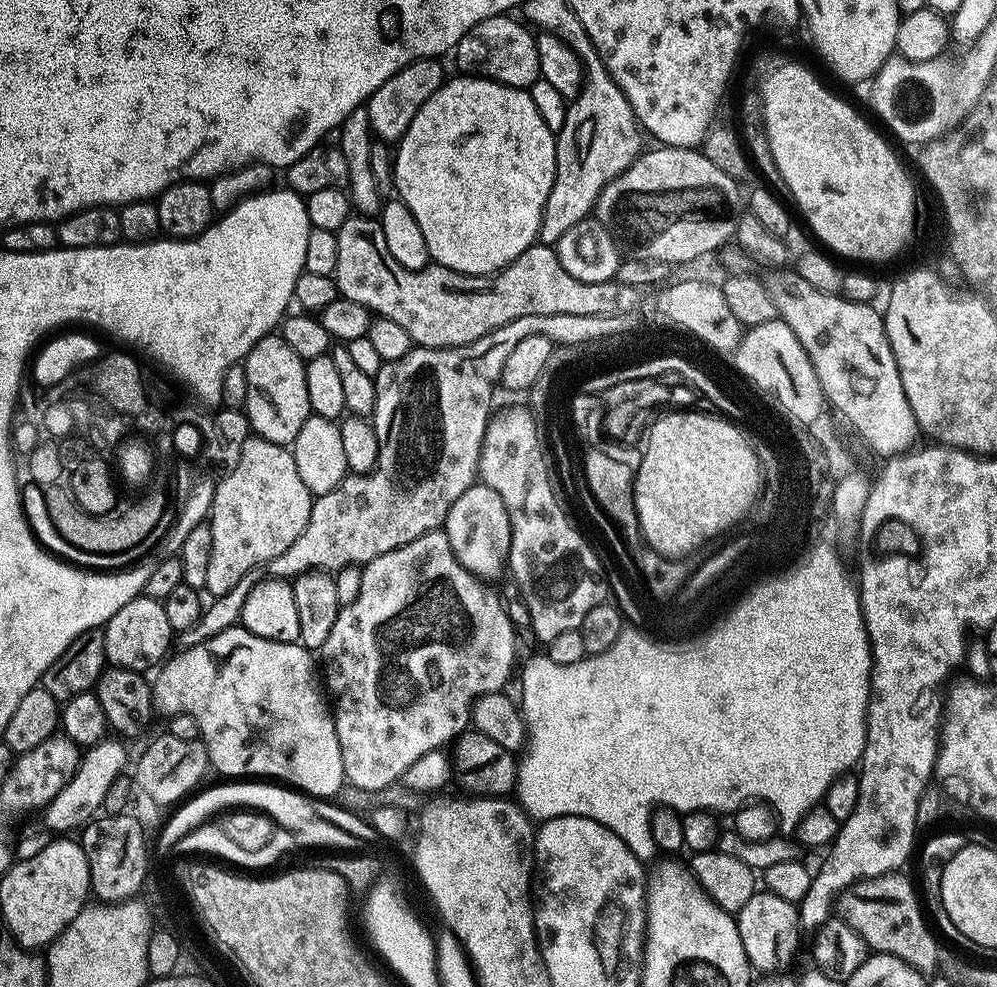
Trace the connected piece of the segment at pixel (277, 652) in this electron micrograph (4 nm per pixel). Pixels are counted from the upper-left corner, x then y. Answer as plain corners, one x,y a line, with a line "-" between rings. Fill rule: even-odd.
242,626
228,628
217,631
216,636
204,644
199,644
194,648
187,648
180,652
178,656
167,661
159,669
160,674
156,680
151,681
152,700
156,703
157,709
164,714
175,714
186,712
198,722
200,740
208,751
208,763
213,769
221,772
224,778
275,778
301,793
307,794
312,798
332,798
340,787
345,787
344,767
342,766
342,750
338,746
338,734
336,733
336,717
325,693
322,691
321,681
318,679
318,668
312,665
313,653
304,648
299,642
295,644
283,644
274,642
266,638
258,638
254,633
247,632

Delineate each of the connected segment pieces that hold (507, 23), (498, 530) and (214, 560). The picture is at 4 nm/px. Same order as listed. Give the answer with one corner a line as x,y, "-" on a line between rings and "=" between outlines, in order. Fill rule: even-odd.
508,14
486,18
471,28
455,46
454,57
460,67
457,69
464,74
472,73
496,80
511,88
531,89
533,82
541,79
536,36
528,29
531,27
527,23
512,18
=
477,482
454,502
450,508
450,514
445,518
443,531
448,533
448,541
459,558
460,564
481,578
496,576
505,571
508,563
508,551
512,541
512,527
510,526
510,514
506,502
490,485
=
249,435
238,466
219,477
212,494
212,553
204,583
206,592
224,596
234,591
259,564
266,566
278,554
290,550
298,534
306,530
313,499
298,474
291,447

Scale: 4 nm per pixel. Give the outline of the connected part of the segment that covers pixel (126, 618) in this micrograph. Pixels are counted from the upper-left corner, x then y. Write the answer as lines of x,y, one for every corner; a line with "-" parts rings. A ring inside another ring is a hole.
143,594
126,602
126,606
122,606
122,610
118,610
118,614
114,614
114,618
103,625
103,630
108,664
130,672
144,674
147,668
155,669
169,655
168,647
174,644
174,633
163,603

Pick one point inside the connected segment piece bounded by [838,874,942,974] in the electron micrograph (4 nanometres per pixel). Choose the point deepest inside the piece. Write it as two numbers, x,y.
885,912

